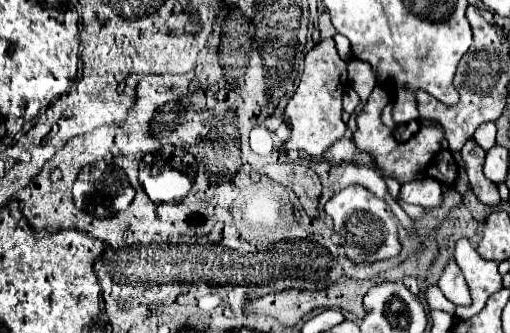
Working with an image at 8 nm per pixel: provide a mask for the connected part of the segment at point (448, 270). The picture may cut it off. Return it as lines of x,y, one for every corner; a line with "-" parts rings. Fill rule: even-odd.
453,259
445,265
443,275
441,275
437,285
451,303
455,303
455,305
469,305
471,303
469,289
467,289
467,283
463,279
463,273

